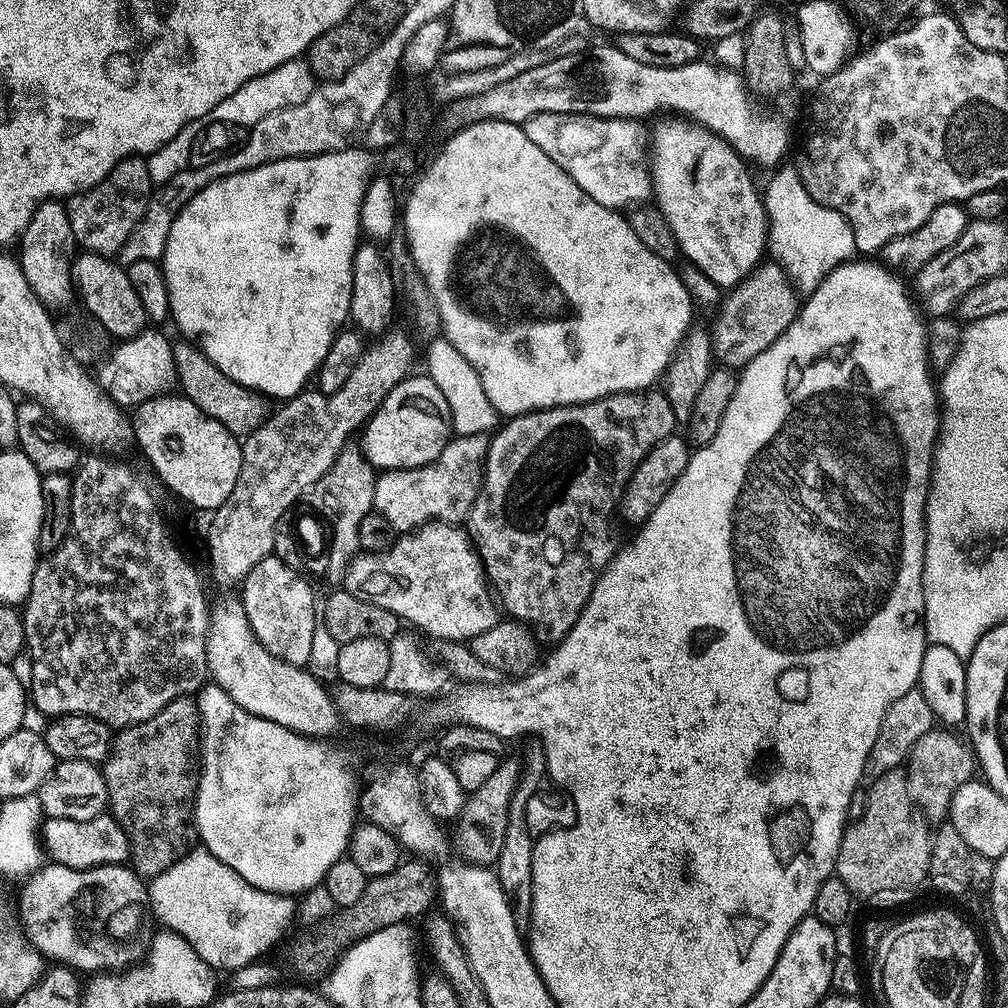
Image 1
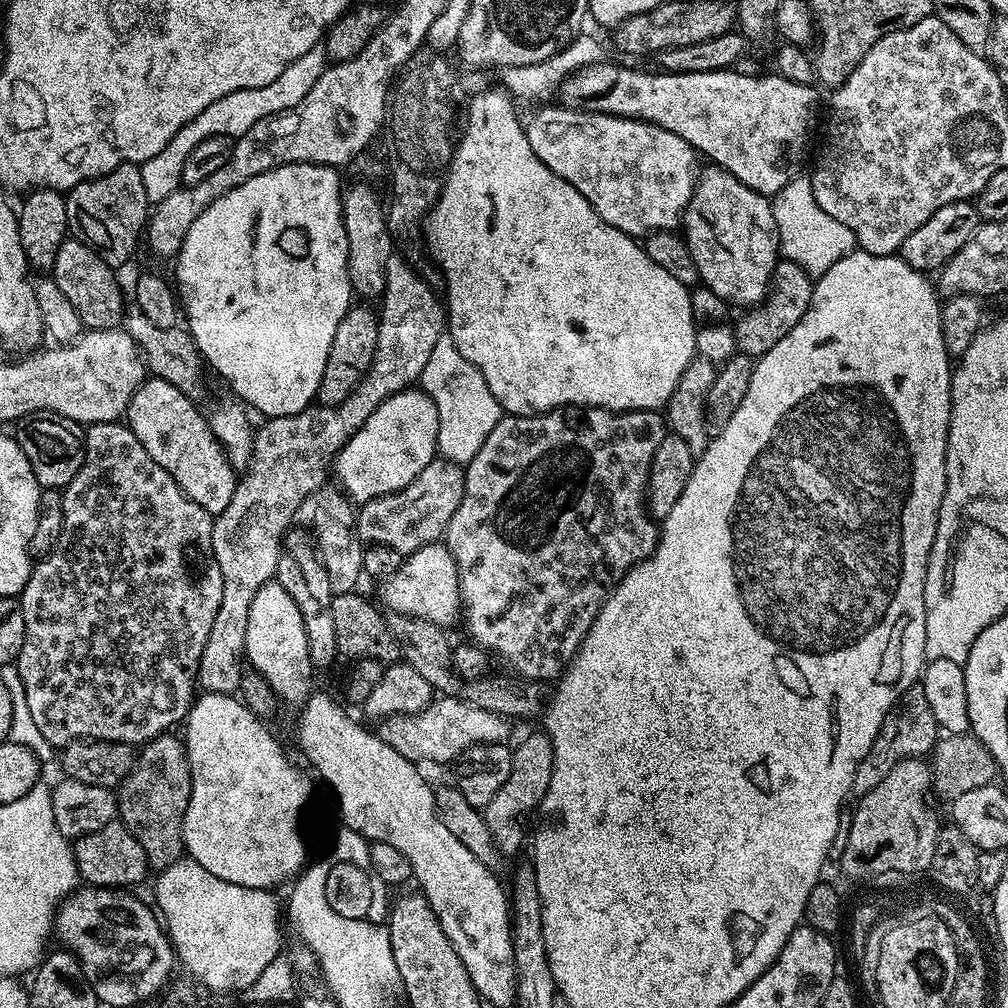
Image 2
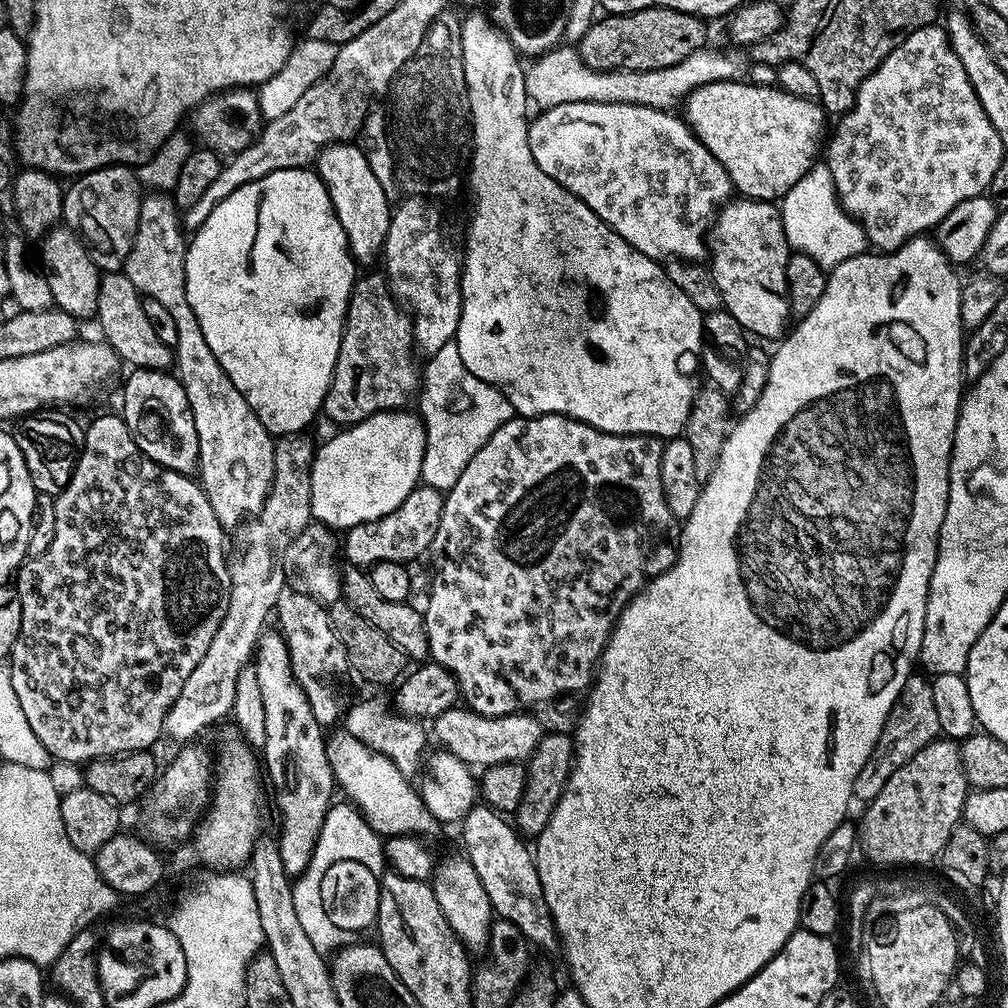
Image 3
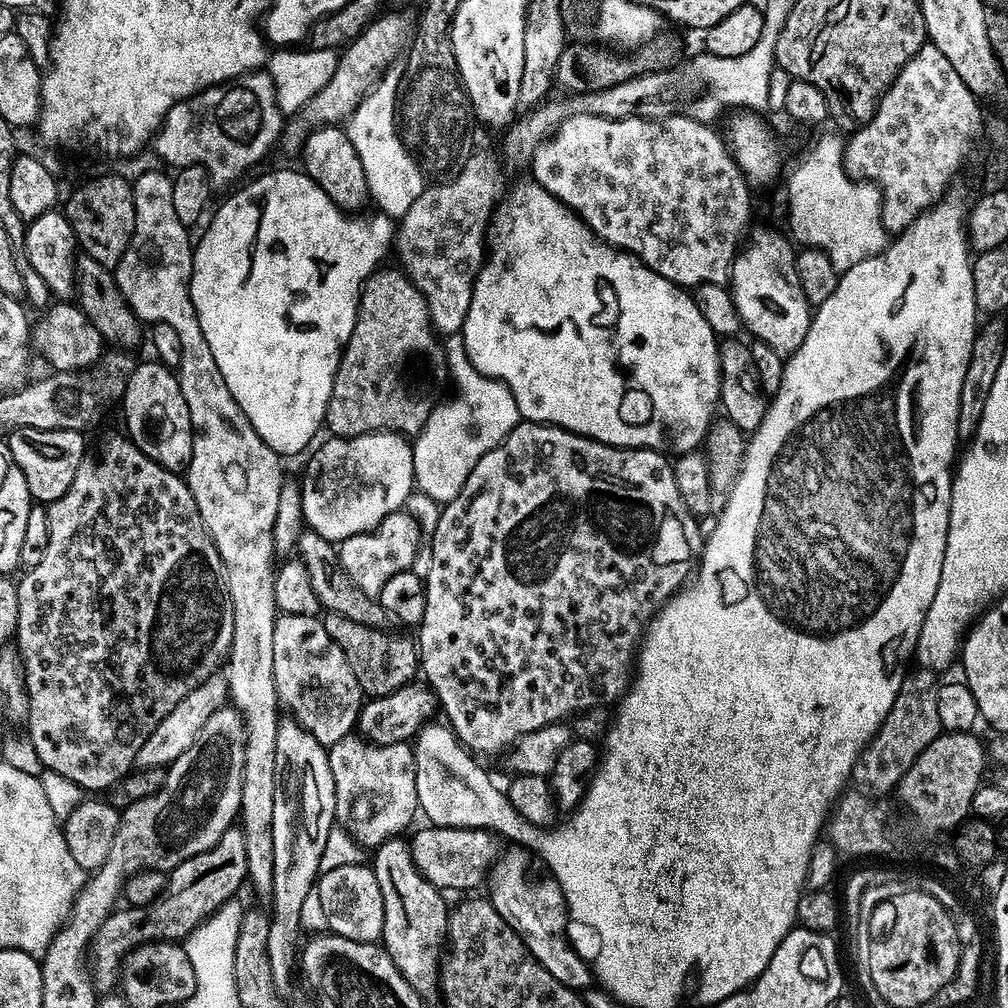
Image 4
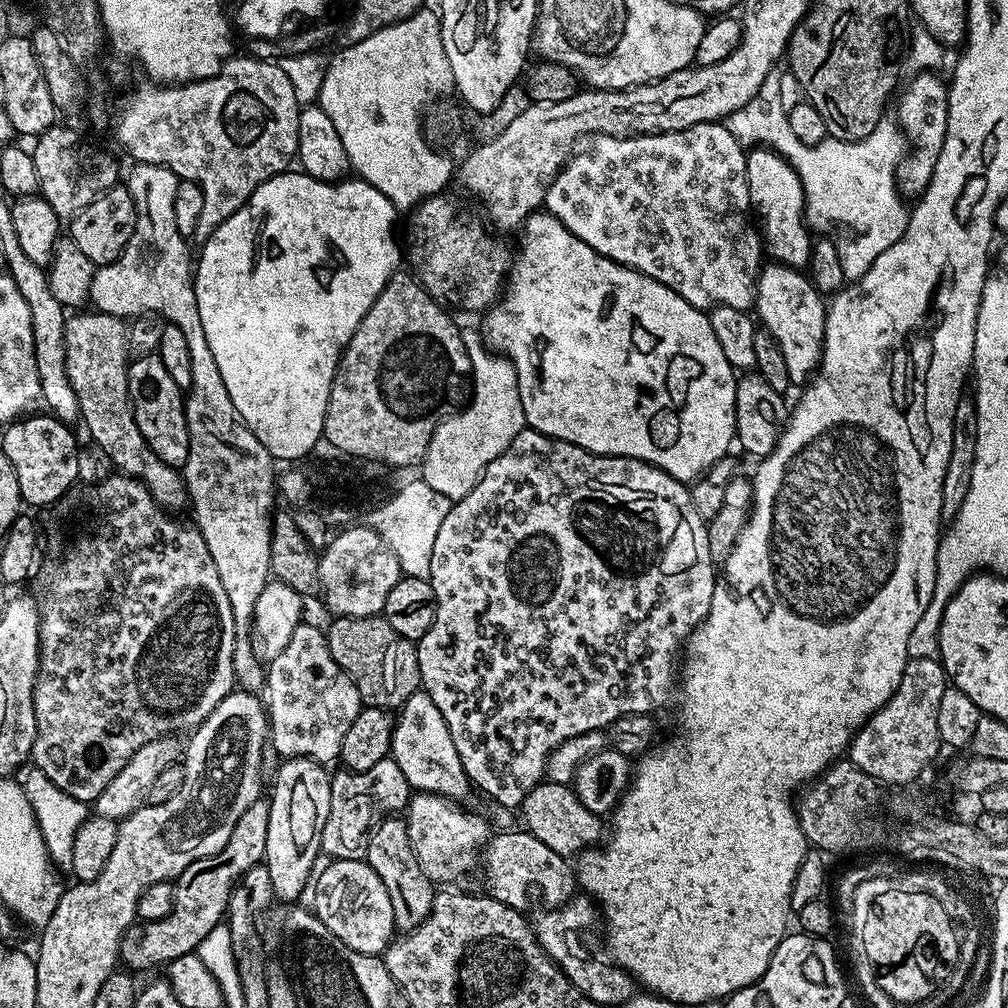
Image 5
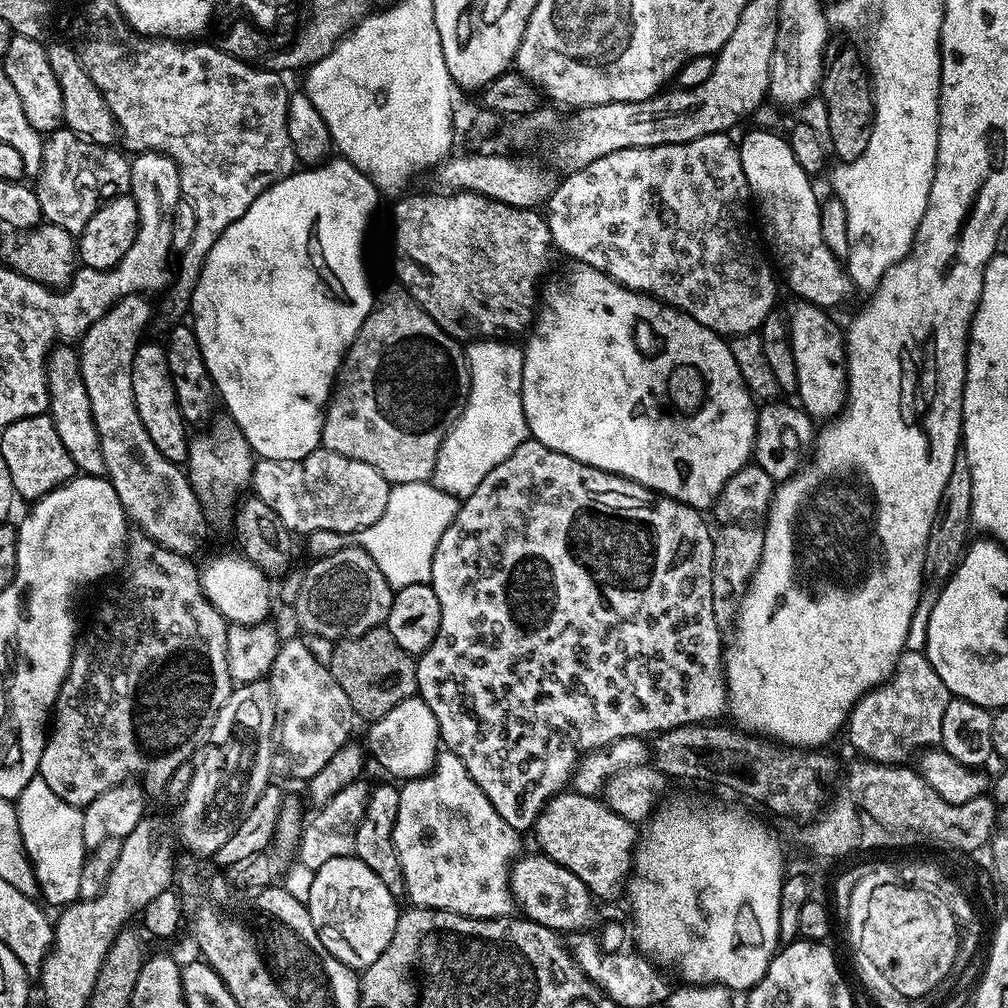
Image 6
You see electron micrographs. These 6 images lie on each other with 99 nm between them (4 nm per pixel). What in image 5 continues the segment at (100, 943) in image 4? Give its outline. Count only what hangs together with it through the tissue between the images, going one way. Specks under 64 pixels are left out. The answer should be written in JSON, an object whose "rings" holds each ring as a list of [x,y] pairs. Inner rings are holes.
{"rings":[[[261,798],[238,818],[226,846],[218,854],[190,862],[186,870],[174,881],[174,906],[166,918],[140,920],[131,924],[120,938],[119,959],[129,964],[133,973],[144,972],[147,968],[167,966],[174,958],[182,958],[195,952],[196,948],[218,926],[230,908],[232,889],[241,876],[255,864],[261,863],[266,850],[266,832],[270,821],[269,801]],[[132,968],[133,969],[132,969]],[[136,971],[136,972],[135,972]]]}

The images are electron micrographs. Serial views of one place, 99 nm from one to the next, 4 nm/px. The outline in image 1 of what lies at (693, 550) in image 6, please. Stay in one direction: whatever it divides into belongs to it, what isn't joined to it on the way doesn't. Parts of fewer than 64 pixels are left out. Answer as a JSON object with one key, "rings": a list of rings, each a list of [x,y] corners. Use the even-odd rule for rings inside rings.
{"rings":[[[648,390],[620,392],[617,396],[603,396],[585,404],[567,404],[561,408],[543,408],[540,412],[526,412],[523,416],[511,417],[495,429],[494,435],[488,441],[488,452],[484,456],[484,476],[480,482],[480,489],[466,517],[466,531],[476,555],[480,558],[484,575],[494,596],[496,591],[495,599],[498,604],[500,599],[501,606],[512,615],[509,617],[531,629],[537,641],[559,642],[566,634],[570,634],[574,622],[578,622],[586,602],[592,596],[596,581],[600,579],[600,573],[608,567],[608,563],[616,557],[621,547],[622,541],[616,537],[616,524],[611,520],[611,516],[617,515],[634,470],[653,446],[677,431],[676,427],[678,427],[676,415],[663,391]]]}

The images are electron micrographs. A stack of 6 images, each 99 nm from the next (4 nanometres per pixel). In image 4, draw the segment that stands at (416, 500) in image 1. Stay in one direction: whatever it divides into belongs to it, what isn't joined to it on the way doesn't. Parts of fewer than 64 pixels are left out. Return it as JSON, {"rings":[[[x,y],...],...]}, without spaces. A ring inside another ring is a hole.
{"rings":[[[401,510],[390,514],[373,532],[354,534],[354,538],[339,541],[338,555],[344,573],[355,582],[368,596],[379,597],[382,586],[386,586],[394,574],[407,572],[416,561],[417,552],[421,551],[422,533],[415,520],[407,511]]]}

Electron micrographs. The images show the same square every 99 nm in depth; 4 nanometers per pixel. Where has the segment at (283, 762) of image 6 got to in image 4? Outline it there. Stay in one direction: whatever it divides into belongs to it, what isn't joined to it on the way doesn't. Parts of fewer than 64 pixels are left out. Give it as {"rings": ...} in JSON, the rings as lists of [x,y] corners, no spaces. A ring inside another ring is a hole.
{"rings":[[[286,613],[277,615],[274,626],[274,686],[287,715],[325,746],[347,740],[357,727],[365,695],[342,654],[342,646],[326,634],[319,615]]]}

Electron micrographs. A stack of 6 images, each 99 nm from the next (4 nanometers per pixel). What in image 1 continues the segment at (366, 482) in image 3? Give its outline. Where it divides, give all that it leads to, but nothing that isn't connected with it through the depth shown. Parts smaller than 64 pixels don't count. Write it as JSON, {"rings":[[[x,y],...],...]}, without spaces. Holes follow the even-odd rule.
{"rings":[[[413,374],[386,394],[380,409],[364,425],[362,453],[376,470],[417,468],[436,460],[452,435],[452,423],[442,390],[434,386],[427,374]]]}

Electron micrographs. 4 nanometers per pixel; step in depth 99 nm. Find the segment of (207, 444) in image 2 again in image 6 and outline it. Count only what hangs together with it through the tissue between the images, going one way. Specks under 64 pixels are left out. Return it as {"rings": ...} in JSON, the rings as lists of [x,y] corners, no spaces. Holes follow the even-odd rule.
{"rings":[[[141,343],[134,354],[132,367],[134,402],[138,406],[138,418],[142,418],[142,426],[146,426],[146,434],[150,434],[150,439],[154,441],[154,446],[158,446],[162,455],[170,458],[170,462],[183,465],[188,458],[190,432],[187,432],[189,429],[186,427],[184,415],[176,405],[174,382],[170,382],[170,366],[166,366],[163,343],[148,343]]]}

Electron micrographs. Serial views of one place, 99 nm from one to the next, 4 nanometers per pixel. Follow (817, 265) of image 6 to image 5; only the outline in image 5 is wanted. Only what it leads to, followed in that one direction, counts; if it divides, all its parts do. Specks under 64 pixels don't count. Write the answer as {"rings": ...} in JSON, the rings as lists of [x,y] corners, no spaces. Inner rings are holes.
{"rings":[[[756,146],[746,155],[746,186],[750,190],[751,211],[760,219],[758,232],[762,237],[763,247],[766,249],[773,261],[785,264],[787,268],[807,269],[812,255],[813,237],[806,223],[804,215],[804,191],[796,172],[783,160],[778,153],[773,152],[767,146]]]}

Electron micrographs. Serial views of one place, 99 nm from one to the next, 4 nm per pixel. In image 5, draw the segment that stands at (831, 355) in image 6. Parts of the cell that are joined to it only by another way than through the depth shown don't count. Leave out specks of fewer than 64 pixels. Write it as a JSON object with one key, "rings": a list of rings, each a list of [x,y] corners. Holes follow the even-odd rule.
{"rings":[[[768,262],[761,267],[760,277],[756,280],[754,312],[763,331],[769,332],[774,342],[778,342],[778,350],[782,350],[782,358],[786,358],[786,370],[790,370],[793,385],[807,385],[810,377],[819,369],[820,355],[824,353],[824,331],[828,317],[825,297],[812,285],[811,279],[801,269]]]}

